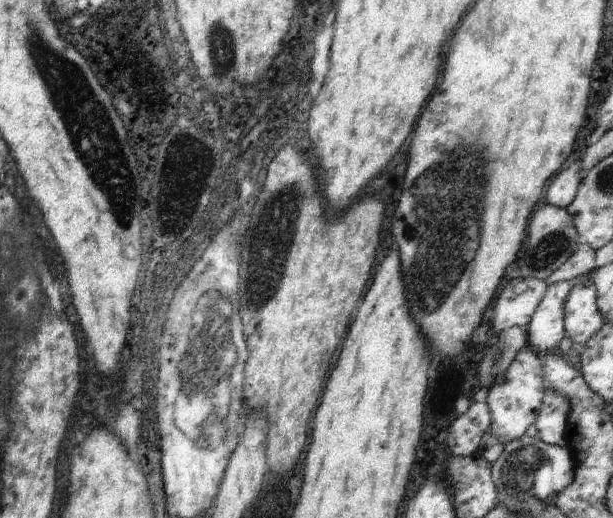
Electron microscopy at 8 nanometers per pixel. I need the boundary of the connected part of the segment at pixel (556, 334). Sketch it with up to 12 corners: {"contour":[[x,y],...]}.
{"contour":[[586,276],[549,284],[526,326],[528,349],[555,351],[565,337],[565,297]]}

